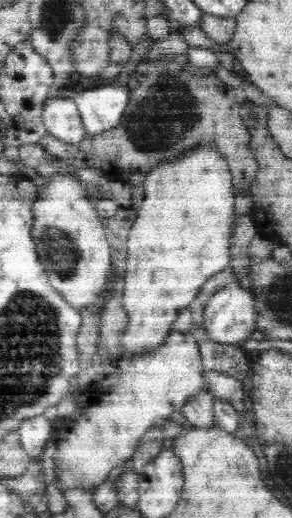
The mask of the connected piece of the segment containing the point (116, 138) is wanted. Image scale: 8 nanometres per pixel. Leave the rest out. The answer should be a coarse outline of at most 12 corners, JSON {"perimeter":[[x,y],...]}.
{"perimeter":[[187,55],[139,62],[128,108],[77,144],[37,144],[141,185],[211,146],[233,192],[258,162],[241,100]]}

